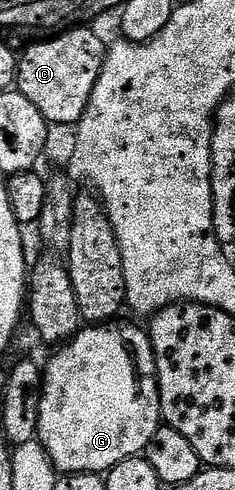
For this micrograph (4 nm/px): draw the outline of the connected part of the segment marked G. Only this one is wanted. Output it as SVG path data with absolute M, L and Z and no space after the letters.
M117 323L82 327L72 340L54 351L57 353L50 358L49 365L44 365L37 440L58 473L108 474L115 466L119 466L119 462L142 455L153 435L162 427L157 363L149 333L144 327Z

